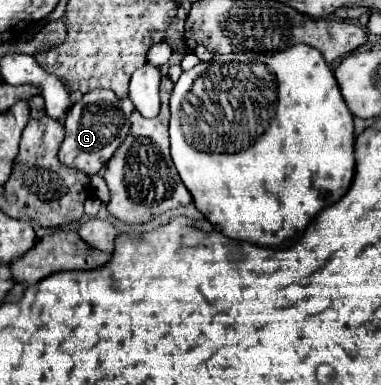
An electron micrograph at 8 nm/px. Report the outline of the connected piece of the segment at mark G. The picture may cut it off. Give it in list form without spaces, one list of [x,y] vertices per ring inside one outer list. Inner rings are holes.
[[[94,89],[86,93],[78,103],[72,105],[72,109],[66,115],[66,137],[60,147],[60,161],[66,167],[74,167],[78,171],[84,171],[88,175],[98,173],[108,159],[114,155],[118,145],[126,139],[130,131],[130,113],[134,111],[132,101],[116,97],[114,91],[108,89]]]

